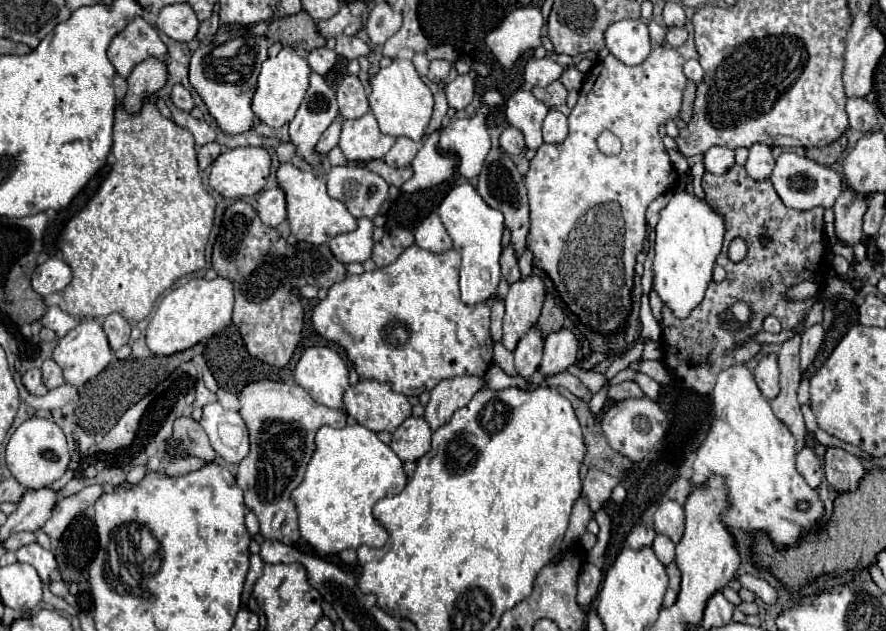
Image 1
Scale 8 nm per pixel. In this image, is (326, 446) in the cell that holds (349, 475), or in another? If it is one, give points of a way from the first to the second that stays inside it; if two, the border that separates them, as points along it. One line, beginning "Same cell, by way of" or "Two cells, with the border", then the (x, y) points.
Same cell, by way of (343, 472)

